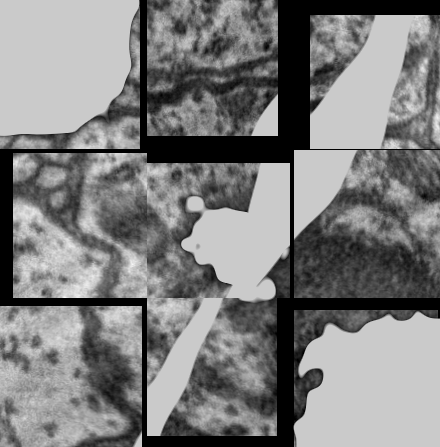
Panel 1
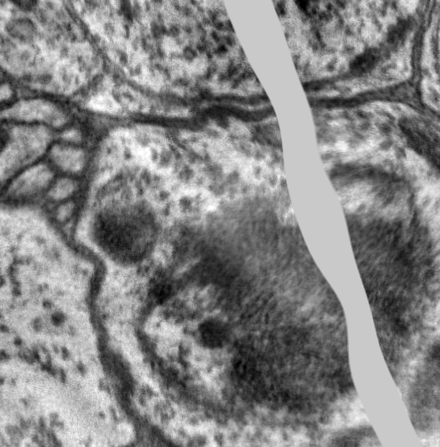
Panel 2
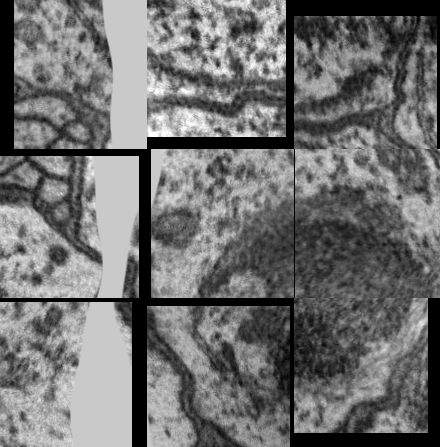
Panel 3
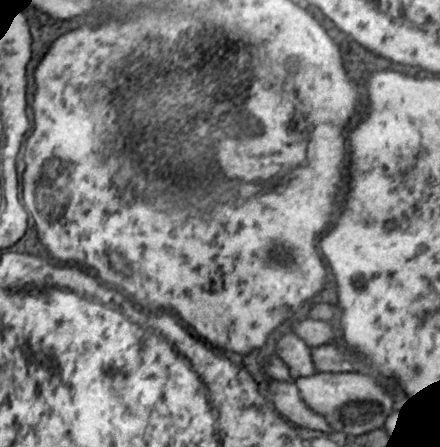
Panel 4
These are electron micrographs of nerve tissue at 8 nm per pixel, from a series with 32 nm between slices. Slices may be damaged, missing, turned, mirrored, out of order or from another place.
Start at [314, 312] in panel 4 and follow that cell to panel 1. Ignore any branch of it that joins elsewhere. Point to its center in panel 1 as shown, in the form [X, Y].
[56, 201]

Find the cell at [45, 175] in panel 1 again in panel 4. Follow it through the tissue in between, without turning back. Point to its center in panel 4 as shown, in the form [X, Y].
[313, 330]

